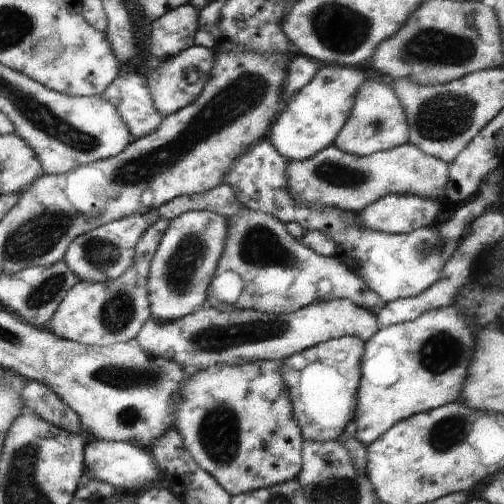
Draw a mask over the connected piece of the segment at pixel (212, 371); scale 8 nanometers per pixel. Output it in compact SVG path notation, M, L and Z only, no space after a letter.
M254 360L240 366L212 366L192 374L176 392L174 429L182 436L194 463L212 476L230 497L296 479L302 470L302 446L305 442L296 421L293 397L284 384L281 362Z

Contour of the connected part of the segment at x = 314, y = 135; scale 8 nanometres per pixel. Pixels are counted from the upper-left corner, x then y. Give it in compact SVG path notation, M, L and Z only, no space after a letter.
M324 66L302 90L300 90L280 113L271 126L268 140L276 151L289 162L306 160L320 153L320 150L335 145L336 138L350 118L354 106L354 94L365 82L364 72L344 66Z

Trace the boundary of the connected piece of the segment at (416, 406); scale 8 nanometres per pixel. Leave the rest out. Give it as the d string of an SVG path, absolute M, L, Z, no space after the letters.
M458 304L424 312L411 322L379 329L364 346L360 386L357 392L358 404L356 404L356 416L353 418L358 427L356 440L370 446L394 424L410 416L459 401L478 334L473 315L468 310L460 308Z

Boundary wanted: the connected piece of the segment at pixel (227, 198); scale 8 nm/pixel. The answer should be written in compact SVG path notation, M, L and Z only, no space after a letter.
M222 183L208 192L192 196L178 196L167 204L160 206L158 214L164 220L175 220L182 212L208 210L226 218L234 217L244 206L238 202L234 190L228 184Z

